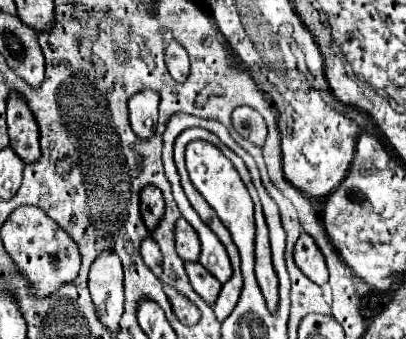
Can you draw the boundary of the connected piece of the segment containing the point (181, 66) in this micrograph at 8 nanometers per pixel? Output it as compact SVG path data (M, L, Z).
M169 41L165 47L165 63L171 73L171 77L179 83L183 83L189 75L189 55L185 47L179 41Z

